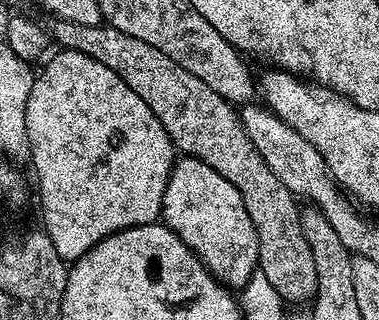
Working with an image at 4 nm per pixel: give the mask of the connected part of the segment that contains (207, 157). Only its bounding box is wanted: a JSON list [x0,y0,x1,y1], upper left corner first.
[48,18,318,303]

